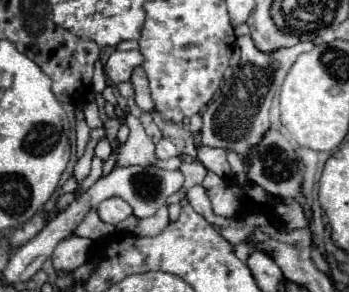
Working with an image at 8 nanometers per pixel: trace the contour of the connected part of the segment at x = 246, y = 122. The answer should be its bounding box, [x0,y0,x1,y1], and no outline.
[200,36,314,158]

